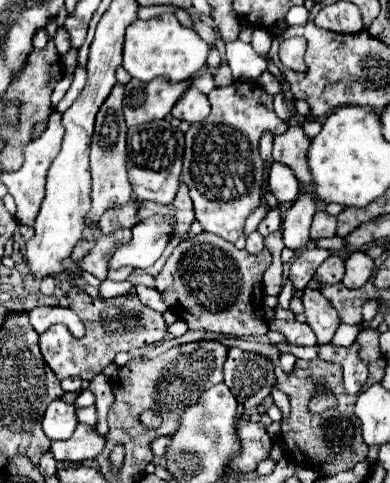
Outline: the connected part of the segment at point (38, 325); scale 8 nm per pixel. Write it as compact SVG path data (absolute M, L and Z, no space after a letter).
M38 306L28 316L30 316L30 324L34 326L34 330L38 334L46 332L52 324L62 322L62 324L68 326L68 330L72 332L72 336L76 336L76 338L84 336L84 324L80 322L80 318L70 308L62 308L62 306Z

